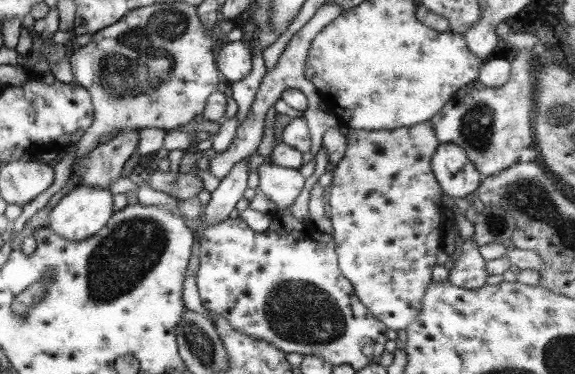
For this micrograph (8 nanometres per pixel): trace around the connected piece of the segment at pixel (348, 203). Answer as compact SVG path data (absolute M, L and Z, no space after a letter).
M429 121L421 122L410 127L397 128L394 130L354 130L348 129L348 135L345 136L346 148L340 162L336 164L332 171L332 179L329 184L329 191L326 194L326 204L330 211L328 218L331 227L328 229L331 237L334 239L335 253L337 254L337 267L340 272L349 280L354 289L358 300L372 313L385 327L395 332L406 328L420 310L420 299L424 294L426 285L431 280L431 272L436 265L434 254L441 250L440 239L443 237L445 228L439 217L440 197L442 196L440 187L430 171L430 158L439 143L436 140L434 131Z

